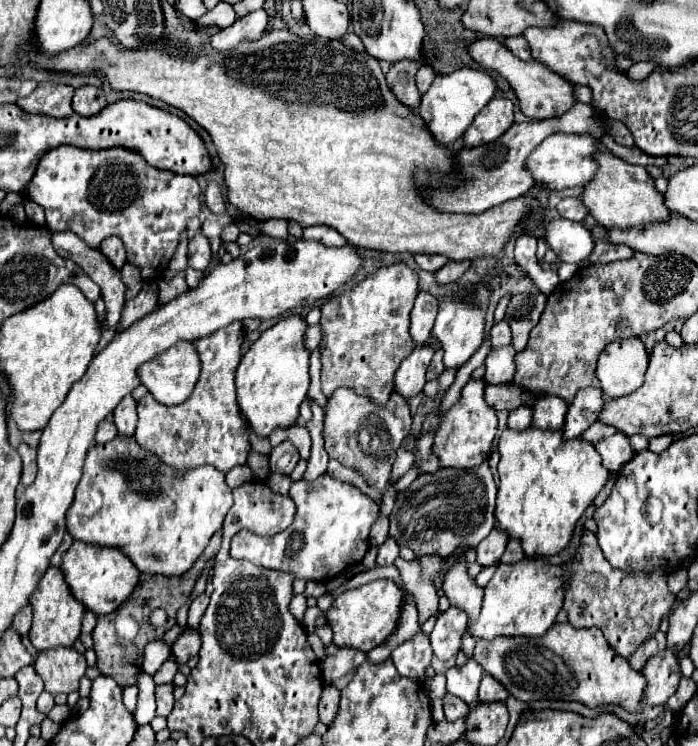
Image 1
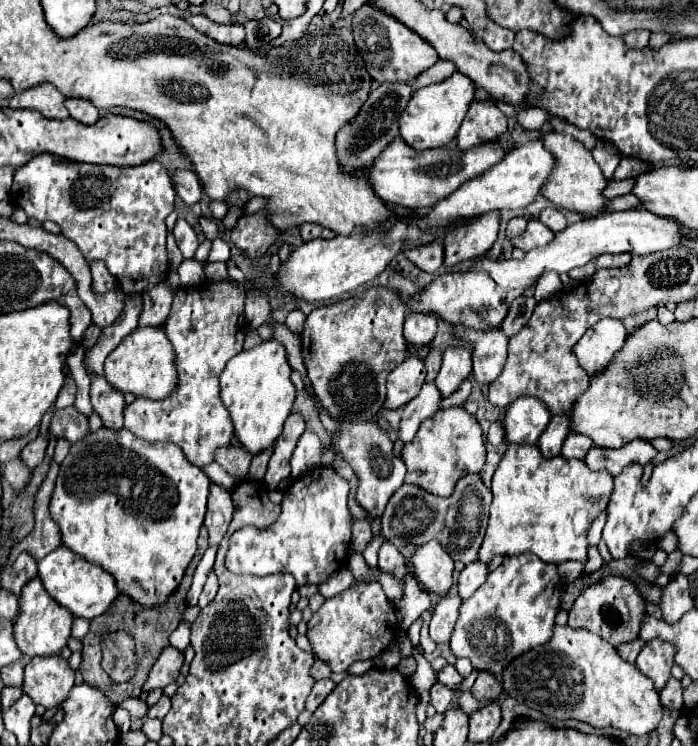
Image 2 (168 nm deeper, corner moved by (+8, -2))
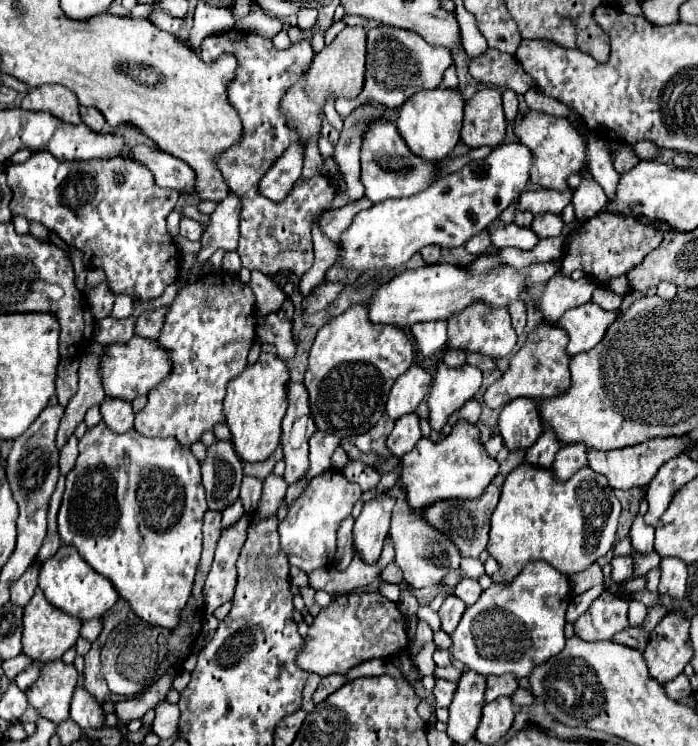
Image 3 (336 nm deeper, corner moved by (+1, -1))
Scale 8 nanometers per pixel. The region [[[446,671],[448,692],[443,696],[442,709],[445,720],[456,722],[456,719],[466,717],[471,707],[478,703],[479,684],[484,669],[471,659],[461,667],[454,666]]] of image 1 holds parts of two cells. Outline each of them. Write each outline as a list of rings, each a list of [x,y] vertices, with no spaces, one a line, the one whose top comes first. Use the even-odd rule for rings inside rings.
[[[471,659],[461,667],[451,667],[446,670],[446,689],[472,707],[478,703],[479,684],[484,675],[484,669]]]
[[[447,692],[447,694],[443,696],[442,709],[445,720],[456,722],[456,719],[466,717],[466,715],[470,713],[471,707],[467,705],[465,701],[456,697],[456,695]]]

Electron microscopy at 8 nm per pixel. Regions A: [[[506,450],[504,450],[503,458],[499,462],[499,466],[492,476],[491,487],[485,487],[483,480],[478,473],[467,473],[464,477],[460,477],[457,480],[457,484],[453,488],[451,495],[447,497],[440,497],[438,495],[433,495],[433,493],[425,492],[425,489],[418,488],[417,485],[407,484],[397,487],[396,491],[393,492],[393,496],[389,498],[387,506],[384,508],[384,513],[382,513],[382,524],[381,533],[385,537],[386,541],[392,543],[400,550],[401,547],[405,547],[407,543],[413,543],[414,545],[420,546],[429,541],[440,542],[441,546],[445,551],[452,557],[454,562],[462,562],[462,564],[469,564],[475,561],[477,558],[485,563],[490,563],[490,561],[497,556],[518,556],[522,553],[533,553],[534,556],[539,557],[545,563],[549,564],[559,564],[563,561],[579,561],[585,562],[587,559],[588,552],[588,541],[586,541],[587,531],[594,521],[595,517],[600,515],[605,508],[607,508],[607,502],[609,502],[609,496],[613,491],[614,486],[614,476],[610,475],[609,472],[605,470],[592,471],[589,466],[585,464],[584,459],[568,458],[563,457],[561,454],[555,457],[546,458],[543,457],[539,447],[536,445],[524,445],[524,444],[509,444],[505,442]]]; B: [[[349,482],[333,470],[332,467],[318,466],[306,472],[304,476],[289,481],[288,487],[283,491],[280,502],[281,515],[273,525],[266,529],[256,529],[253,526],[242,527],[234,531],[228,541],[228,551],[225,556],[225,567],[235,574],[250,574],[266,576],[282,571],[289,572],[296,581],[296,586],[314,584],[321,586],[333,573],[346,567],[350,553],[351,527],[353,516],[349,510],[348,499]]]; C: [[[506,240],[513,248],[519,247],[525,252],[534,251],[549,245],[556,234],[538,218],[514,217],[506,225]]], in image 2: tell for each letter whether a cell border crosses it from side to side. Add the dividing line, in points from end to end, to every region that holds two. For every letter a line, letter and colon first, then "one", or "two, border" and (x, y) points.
A: two, border (490, 489), (492, 498), (487, 526), (477, 553), (478, 557)
B: one
C: two, border (528, 219), (526, 227), (510, 242)

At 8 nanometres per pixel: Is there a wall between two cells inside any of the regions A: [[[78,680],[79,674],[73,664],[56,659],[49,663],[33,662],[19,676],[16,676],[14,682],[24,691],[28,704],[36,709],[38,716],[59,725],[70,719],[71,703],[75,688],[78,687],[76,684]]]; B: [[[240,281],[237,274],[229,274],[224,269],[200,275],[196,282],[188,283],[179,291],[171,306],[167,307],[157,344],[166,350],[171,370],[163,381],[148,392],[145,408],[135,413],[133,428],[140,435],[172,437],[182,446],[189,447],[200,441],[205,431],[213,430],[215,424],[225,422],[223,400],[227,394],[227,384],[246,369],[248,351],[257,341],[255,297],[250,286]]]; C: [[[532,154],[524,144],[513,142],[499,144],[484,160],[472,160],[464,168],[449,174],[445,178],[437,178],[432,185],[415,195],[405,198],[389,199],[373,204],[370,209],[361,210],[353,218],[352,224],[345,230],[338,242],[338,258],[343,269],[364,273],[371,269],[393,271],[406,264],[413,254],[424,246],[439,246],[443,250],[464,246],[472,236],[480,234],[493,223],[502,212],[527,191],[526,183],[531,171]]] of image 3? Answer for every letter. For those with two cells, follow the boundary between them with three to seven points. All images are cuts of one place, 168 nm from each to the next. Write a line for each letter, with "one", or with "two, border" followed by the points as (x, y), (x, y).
A: two, border (43, 663), (39, 675), (23, 690)
B: one
C: one

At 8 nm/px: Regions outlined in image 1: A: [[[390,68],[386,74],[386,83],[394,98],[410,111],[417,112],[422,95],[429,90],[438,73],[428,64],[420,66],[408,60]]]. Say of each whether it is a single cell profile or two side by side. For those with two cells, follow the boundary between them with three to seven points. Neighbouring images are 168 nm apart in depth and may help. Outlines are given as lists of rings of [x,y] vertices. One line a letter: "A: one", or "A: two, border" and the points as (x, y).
A: two, border (420, 66), (416, 70), (415, 84), (421, 96)

